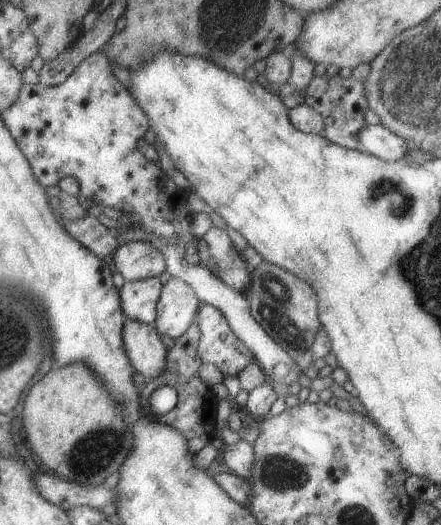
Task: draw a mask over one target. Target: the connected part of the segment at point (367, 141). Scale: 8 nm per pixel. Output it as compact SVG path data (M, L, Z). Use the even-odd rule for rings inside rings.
M369 124L358 131L358 143L362 151L386 162L402 160L402 157L408 153L406 141L380 124Z

